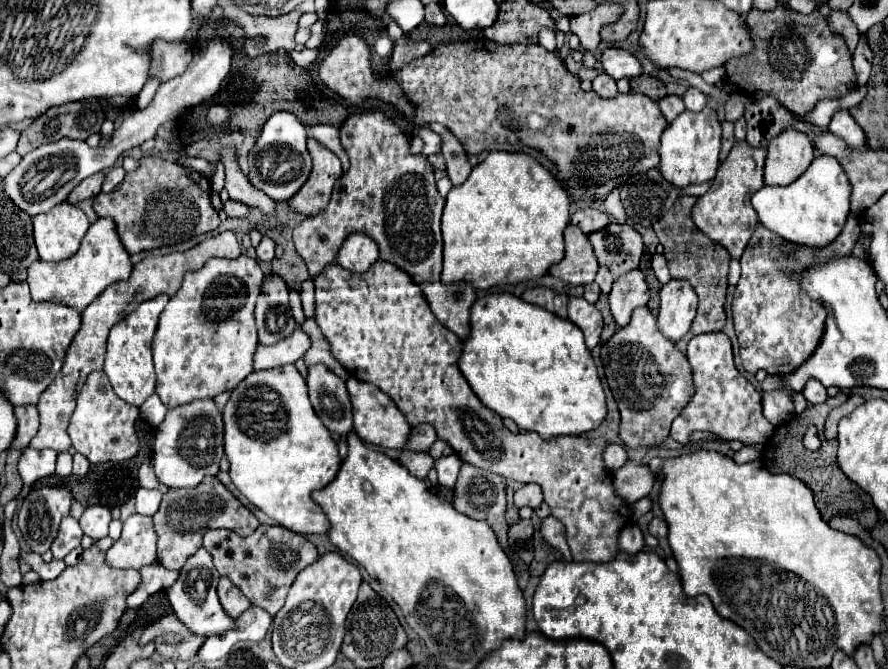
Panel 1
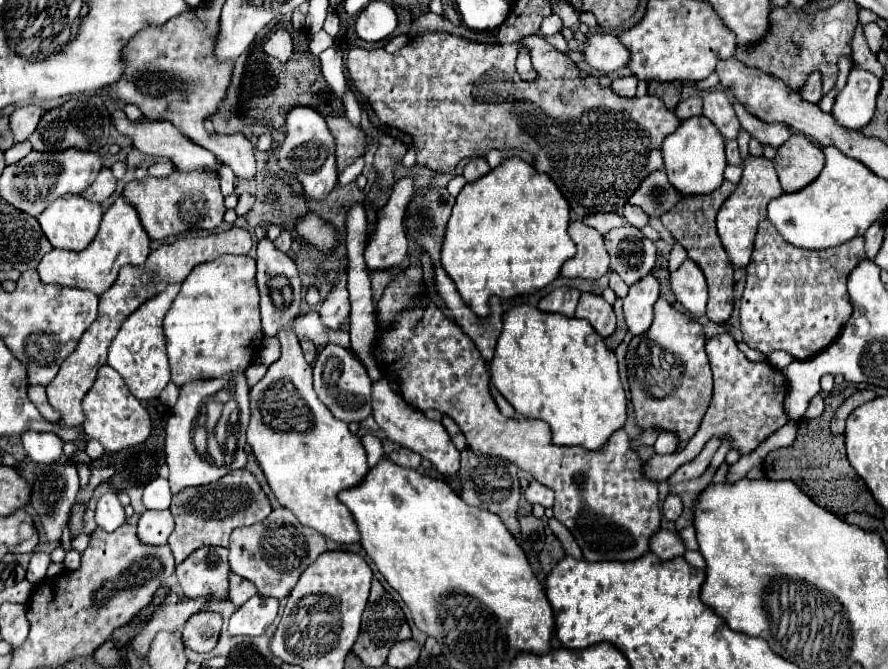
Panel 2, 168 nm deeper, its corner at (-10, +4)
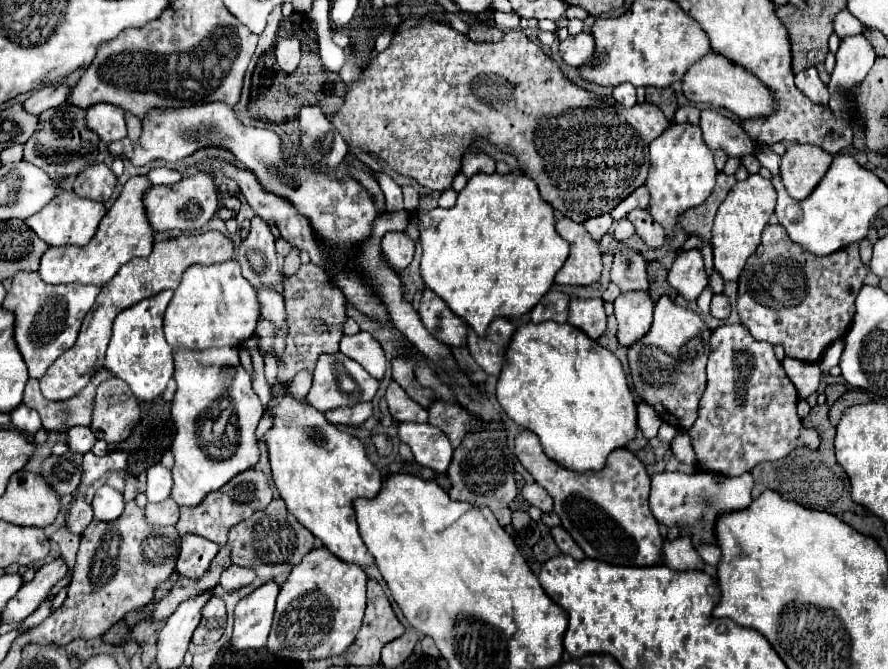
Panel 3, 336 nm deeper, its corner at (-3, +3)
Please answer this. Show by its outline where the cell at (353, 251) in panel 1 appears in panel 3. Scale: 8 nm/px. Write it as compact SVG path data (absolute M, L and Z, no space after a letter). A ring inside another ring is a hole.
M386 232L382 236L382 254L396 272L404 270L412 262L414 242L404 232Z

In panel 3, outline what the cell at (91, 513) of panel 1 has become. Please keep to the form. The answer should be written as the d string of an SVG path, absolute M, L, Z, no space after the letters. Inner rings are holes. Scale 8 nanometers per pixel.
M102 486L102 488L98 488L98 492L96 492L94 500L92 500L92 508L94 508L94 518L96 520L112 522L122 514L124 498L114 488Z

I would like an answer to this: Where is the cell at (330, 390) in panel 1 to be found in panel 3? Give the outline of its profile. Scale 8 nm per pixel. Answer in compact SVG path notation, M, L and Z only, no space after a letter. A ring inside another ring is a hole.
M342 352L336 354L322 354L318 358L312 388L308 392L308 402L318 408L320 412L330 412L342 406L356 406L360 402L370 402L378 390L378 380L372 378L358 362L344 356Z

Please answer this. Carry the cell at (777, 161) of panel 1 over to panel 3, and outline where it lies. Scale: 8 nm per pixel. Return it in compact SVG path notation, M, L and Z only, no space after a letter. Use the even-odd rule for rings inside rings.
M792 144L780 160L780 178L786 192L794 200L804 200L822 180L830 164L832 156L820 146Z

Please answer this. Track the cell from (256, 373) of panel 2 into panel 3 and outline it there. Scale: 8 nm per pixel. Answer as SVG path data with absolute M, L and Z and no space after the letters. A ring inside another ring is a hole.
M254 336L250 337L242 344L243 348L248 348L252 357L253 362L253 376L252 376L252 387L254 392L259 397L261 403L266 406L272 396L270 386L267 384L264 374L264 362L258 354L257 342Z

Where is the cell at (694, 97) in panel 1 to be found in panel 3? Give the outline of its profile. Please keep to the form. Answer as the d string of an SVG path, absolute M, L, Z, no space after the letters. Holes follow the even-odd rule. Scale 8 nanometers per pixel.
M702 110L700 128L704 134L704 142L712 150L722 148L728 156L734 158L744 158L746 154L754 154L756 150L752 138L748 138L742 124L736 118L720 114L718 110Z

